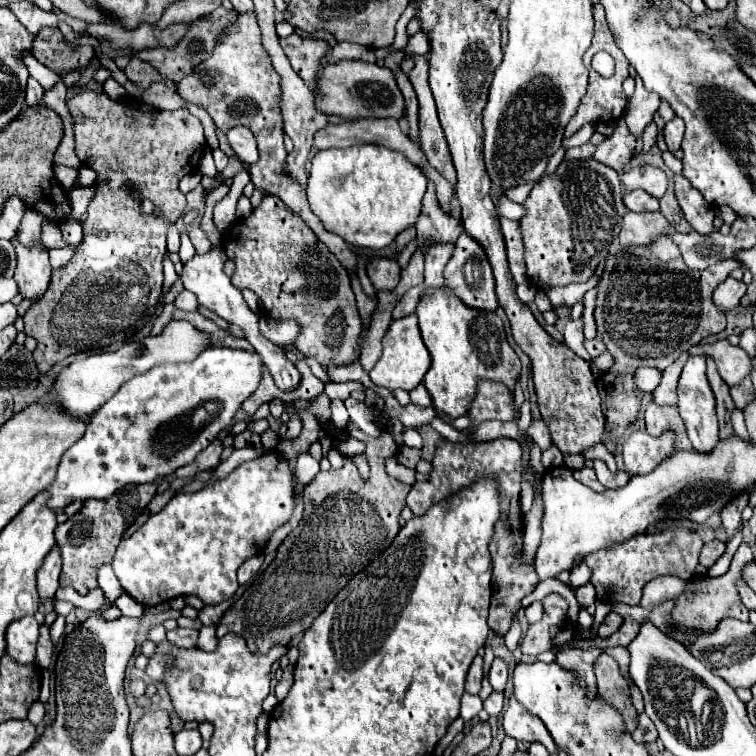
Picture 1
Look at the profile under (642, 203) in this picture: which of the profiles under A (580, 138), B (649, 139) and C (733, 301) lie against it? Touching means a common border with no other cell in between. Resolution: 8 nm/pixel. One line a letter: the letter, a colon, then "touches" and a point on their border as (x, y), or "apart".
A: apart
B: apart
C: apart

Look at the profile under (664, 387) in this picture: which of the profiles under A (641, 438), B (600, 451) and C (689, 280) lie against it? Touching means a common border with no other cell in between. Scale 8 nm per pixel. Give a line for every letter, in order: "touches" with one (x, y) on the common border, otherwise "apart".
A: apart
B: apart
C: touches (676, 359)

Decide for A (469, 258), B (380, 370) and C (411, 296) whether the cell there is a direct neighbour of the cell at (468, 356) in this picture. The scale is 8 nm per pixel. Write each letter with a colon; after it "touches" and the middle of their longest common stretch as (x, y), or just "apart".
A: touches (466, 303)
B: touches (424, 344)
C: touches (418, 301)

